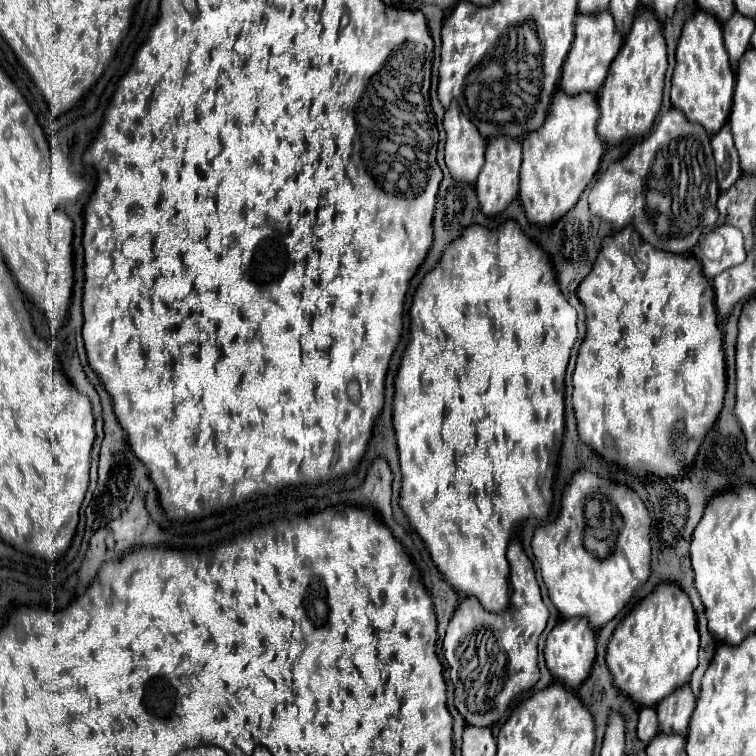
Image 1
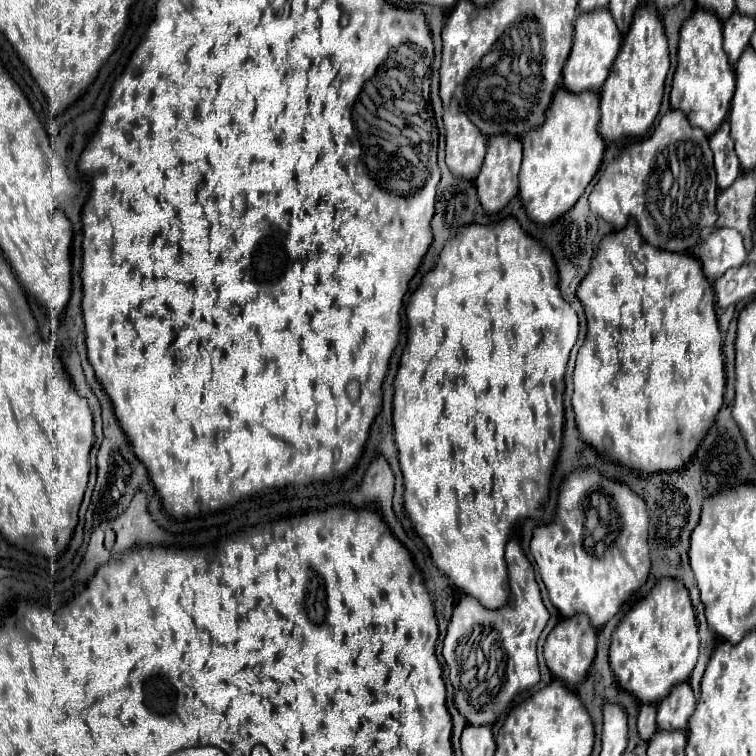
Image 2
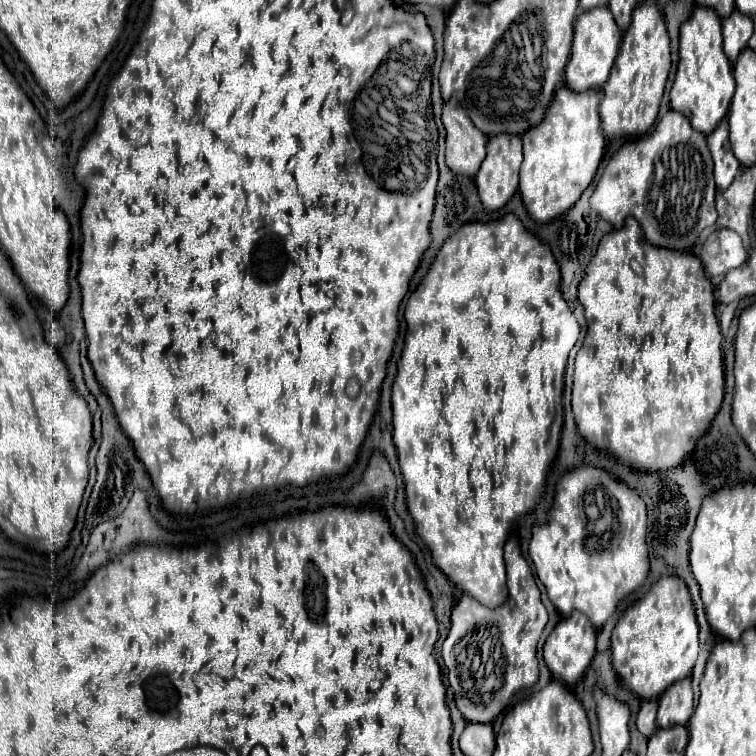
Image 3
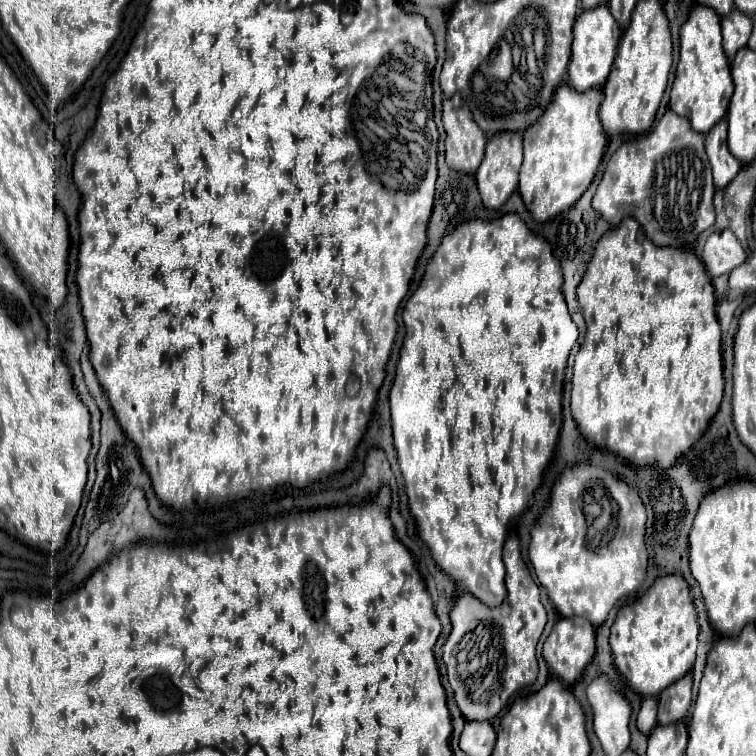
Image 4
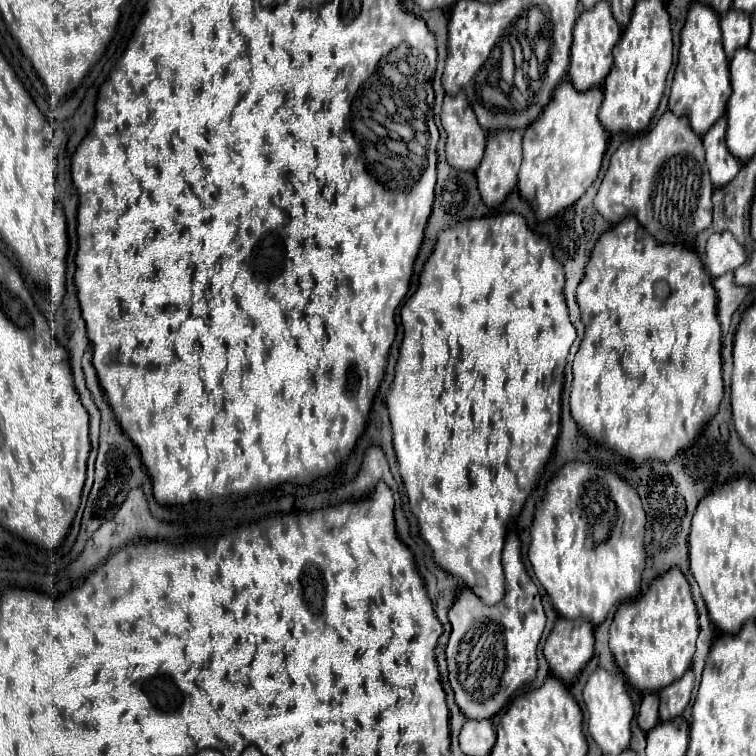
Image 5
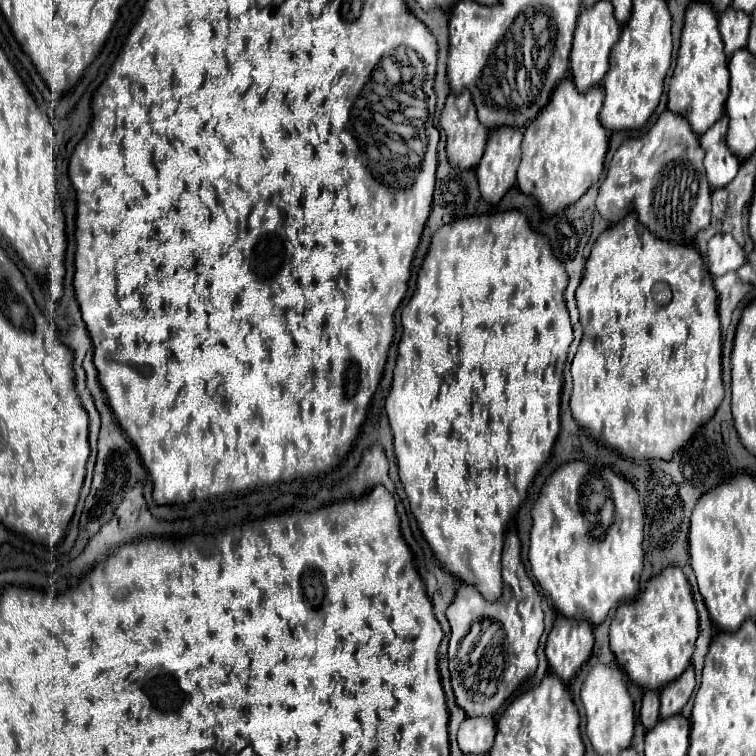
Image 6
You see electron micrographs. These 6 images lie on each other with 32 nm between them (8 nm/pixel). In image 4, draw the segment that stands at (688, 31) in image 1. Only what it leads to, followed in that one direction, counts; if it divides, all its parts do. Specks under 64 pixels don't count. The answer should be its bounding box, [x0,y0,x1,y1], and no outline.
[670,4,734,134]

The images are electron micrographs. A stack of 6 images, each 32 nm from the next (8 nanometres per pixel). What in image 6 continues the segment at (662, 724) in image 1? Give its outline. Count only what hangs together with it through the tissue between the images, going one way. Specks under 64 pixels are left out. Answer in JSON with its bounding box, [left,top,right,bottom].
[660,664,696,718]

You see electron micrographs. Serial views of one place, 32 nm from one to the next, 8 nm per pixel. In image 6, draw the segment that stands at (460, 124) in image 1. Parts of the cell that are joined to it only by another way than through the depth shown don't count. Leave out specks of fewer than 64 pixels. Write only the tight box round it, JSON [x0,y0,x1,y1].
[440,92,488,168]

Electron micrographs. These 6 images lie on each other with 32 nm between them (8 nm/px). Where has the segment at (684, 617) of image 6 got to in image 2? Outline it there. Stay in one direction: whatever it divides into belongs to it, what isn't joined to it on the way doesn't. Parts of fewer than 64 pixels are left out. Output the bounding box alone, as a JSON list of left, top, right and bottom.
[610,578,698,702]

